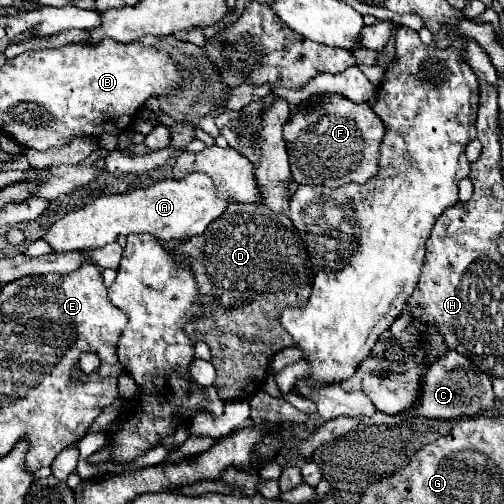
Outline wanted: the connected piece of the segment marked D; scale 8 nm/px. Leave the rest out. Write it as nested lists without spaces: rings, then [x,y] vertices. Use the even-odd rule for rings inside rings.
[[[232,203],[208,225],[204,235],[182,241],[174,253],[194,271],[200,293],[208,303],[202,321],[188,323],[184,329],[192,341],[206,341],[210,345],[212,363],[218,373],[214,387],[218,389],[220,399],[242,401],[254,397],[268,377],[272,355],[278,349],[292,347],[292,337],[280,327],[280,311],[286,307],[304,307],[312,291],[312,263],[296,227],[286,215],[276,215],[264,205]]]

